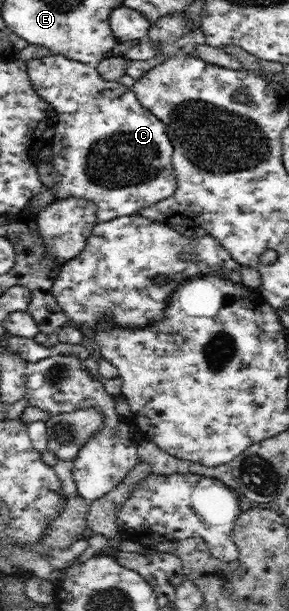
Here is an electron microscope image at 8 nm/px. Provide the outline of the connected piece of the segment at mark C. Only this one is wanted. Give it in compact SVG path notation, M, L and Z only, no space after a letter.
M51 55L40 59L31 59L26 62L26 69L31 81L31 87L35 89L35 93L41 99L47 101L51 105L52 110L58 114L58 122L56 123L56 132L52 136L50 143L52 146L53 166L55 170L61 174L61 180L57 182L51 189L55 192L55 198L59 197L83 197L89 199L97 205L97 223L109 222L119 216L130 216L137 214L143 208L149 208L153 204L157 204L160 200L173 196L177 186L177 177L175 169L172 166L172 155L174 147L167 135L166 127L149 111L143 107L132 88L126 88L120 81L106 81L103 79L95 66L87 63L71 60L63 55Z

